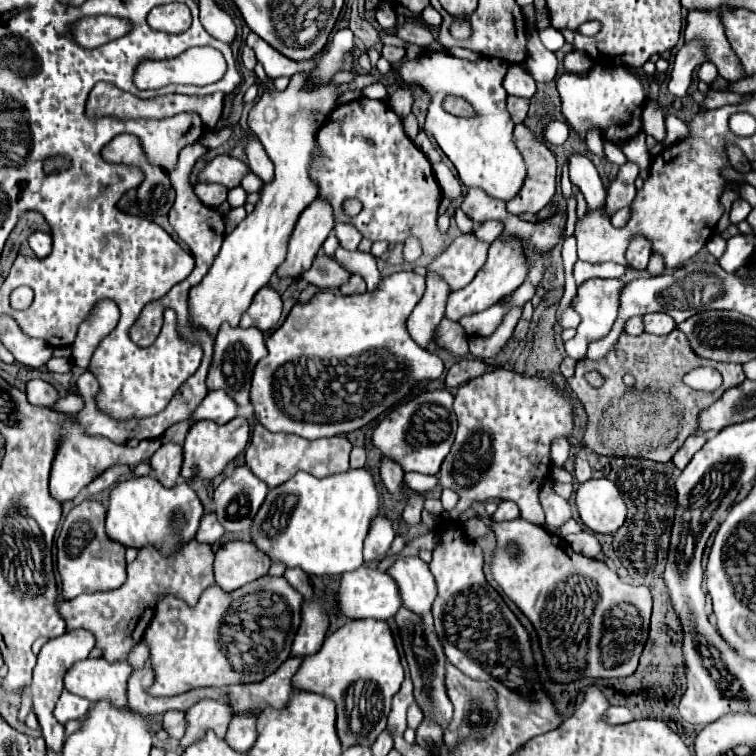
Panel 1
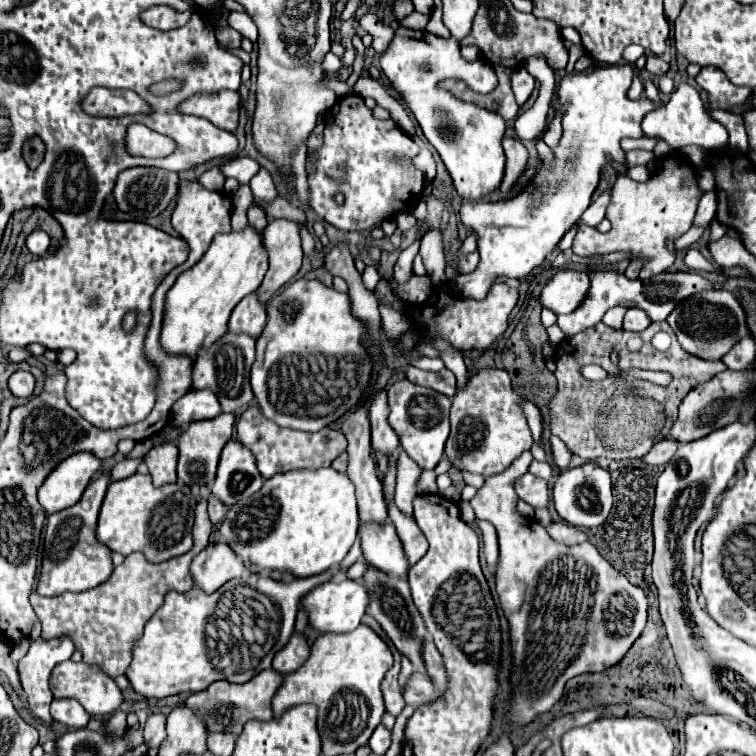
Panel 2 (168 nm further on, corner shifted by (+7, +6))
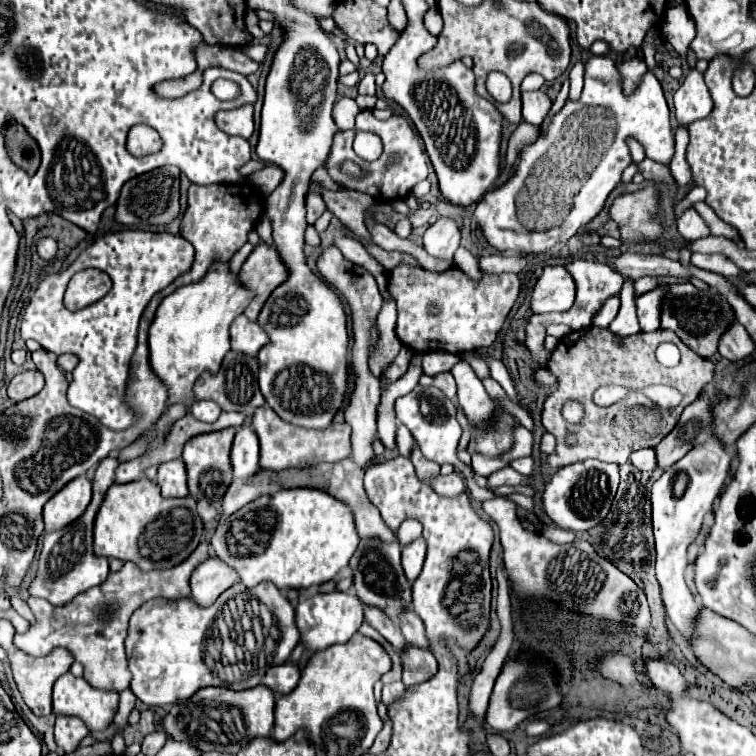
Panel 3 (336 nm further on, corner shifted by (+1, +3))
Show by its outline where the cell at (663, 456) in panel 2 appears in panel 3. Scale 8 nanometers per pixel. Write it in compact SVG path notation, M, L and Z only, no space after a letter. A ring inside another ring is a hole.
M638 449L630 453L630 463L640 471L654 471L654 451L652 449Z

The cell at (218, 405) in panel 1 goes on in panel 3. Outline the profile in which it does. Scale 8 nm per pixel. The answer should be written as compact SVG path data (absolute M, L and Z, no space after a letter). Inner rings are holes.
M196 401L190 409L190 415L196 417L198 421L206 421L206 423L214 423L220 415L220 407L214 401Z

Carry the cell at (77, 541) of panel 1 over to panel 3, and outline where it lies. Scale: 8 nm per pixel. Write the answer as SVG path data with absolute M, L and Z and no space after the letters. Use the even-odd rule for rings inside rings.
M112 457L102 459L94 471L94 479L92 479L94 493L92 493L92 501L86 509L86 513L82 515L82 519L70 523L66 529L62 529L58 533L44 535L40 557L38 557L38 571L36 571L34 581L28 587L28 593L32 597L42 597L56 607L66 605L78 593L82 593L94 585L100 585L108 577L108 573L110 573L108 559L96 557L92 551L92 525L94 525L96 511L98 511L108 487L114 483L114 469L116 467L118 467L116 459L112 459Z

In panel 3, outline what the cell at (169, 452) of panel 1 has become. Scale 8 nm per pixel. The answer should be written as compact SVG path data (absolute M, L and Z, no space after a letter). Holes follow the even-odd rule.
M176 459L176 461L162 463L160 469L158 469L156 483L162 489L162 497L186 497L188 485L186 485L184 461Z

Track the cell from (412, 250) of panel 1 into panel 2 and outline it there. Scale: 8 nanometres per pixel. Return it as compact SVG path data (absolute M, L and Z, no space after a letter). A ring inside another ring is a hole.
M402 212L402 214L396 216L396 224L398 224L398 230L400 230L400 232L406 232L406 230L410 230L410 228L416 228L416 226L418 226L418 220L416 220L412 214Z

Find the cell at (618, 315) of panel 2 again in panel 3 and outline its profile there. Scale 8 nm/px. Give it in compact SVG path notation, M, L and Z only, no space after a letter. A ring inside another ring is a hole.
M614 295L614 297L608 297L608 299L604 301L604 305L600 307L600 311L594 315L592 325L596 325L596 327L608 327L610 321L616 317L618 307L620 307L620 299L618 299L616 295Z

